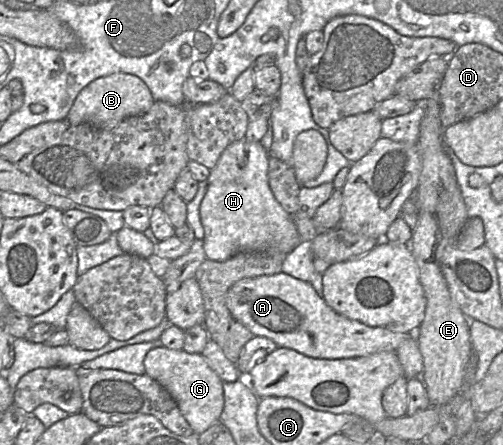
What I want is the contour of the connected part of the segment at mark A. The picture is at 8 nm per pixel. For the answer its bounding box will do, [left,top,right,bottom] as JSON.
[226,272,415,358]

